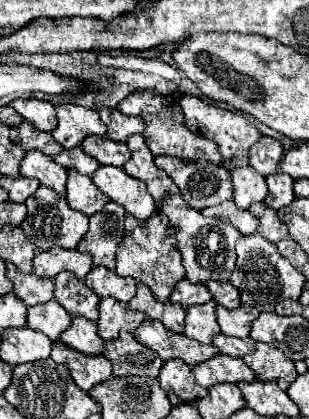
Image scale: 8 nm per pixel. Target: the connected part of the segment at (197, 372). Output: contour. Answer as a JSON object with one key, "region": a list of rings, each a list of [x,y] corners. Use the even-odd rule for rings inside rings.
{"region":[[[216,354],[214,358],[192,366],[192,374],[202,388],[212,388],[214,384],[220,382],[238,384],[238,382],[256,380],[254,372],[244,364],[242,358],[232,358],[224,354]]]}

